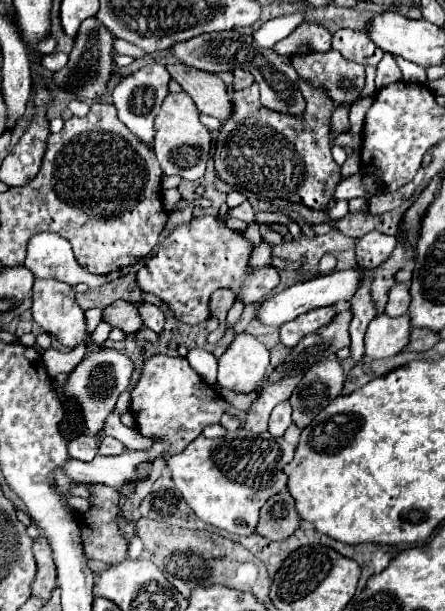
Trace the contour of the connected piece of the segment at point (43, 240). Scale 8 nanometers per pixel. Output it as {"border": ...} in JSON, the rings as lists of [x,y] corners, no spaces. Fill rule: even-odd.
{"border":[[[37,233],[33,239],[29,239],[25,267],[37,279],[51,277],[57,281],[65,281],[71,287],[79,283],[87,283],[89,287],[101,287],[103,283],[109,283],[121,275],[119,271],[107,275],[95,275],[85,271],[77,263],[67,239],[61,239],[57,233]]]}

